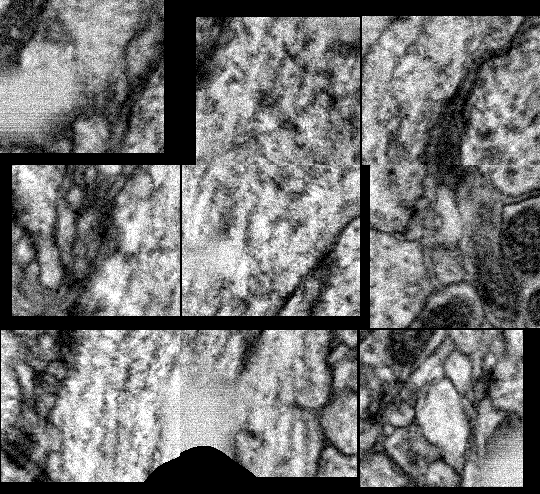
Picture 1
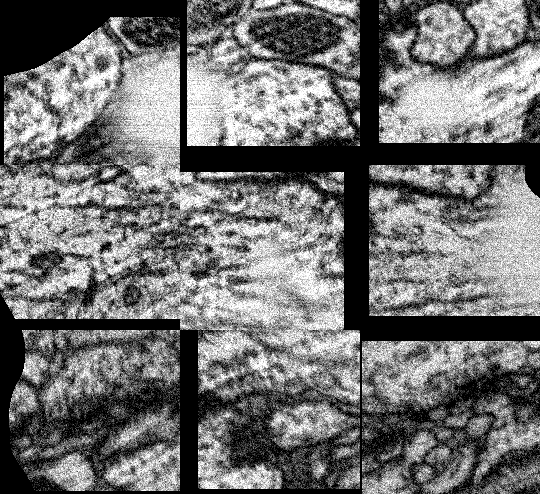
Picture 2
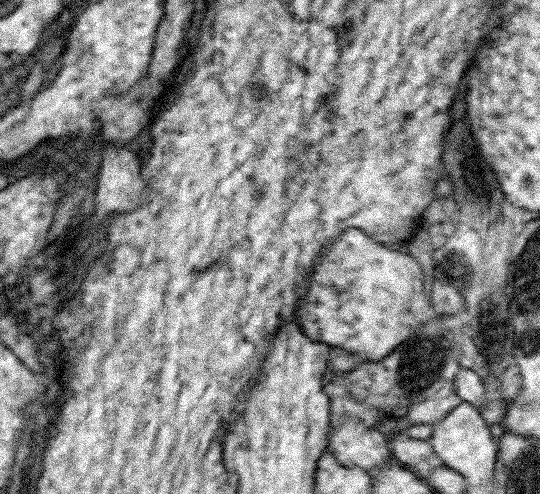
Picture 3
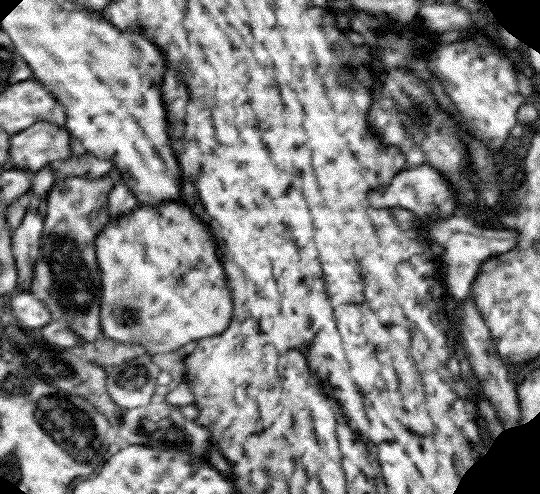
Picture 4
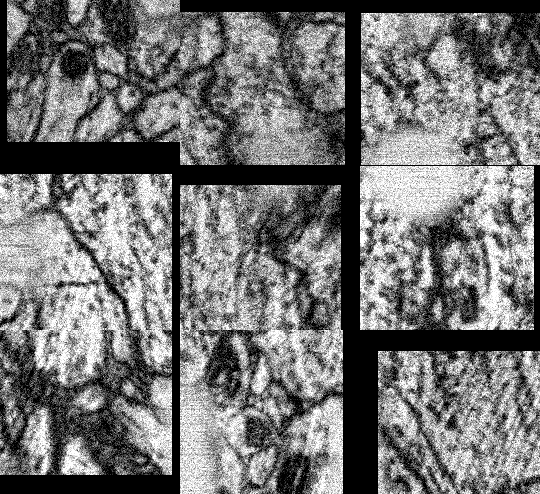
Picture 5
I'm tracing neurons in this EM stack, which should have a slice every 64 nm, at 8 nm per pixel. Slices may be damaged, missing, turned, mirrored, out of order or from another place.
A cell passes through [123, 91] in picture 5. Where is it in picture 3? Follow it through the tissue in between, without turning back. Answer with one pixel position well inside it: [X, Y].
[417, 454]

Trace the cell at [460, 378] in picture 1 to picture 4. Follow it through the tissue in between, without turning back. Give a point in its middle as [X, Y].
[30, 313]

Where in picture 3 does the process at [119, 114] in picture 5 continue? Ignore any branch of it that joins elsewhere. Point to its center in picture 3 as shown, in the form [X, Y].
[444, 481]

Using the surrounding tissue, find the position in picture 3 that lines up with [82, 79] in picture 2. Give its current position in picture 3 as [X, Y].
[524, 155]

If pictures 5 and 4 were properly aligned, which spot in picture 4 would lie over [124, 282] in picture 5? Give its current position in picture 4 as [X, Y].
[173, 73]

